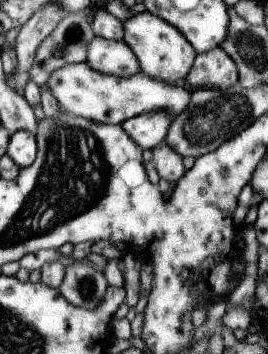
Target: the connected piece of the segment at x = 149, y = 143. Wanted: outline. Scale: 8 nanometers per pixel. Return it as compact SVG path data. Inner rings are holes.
M157 109L127 119L120 126L141 149L151 150L167 137L171 123L173 123L173 115L169 115L165 109Z

